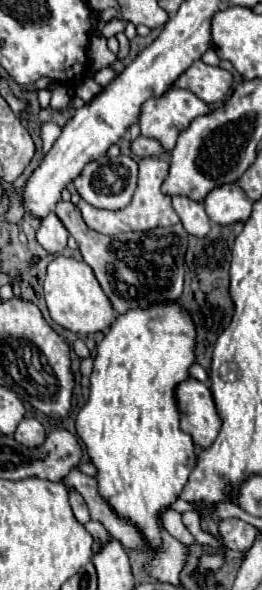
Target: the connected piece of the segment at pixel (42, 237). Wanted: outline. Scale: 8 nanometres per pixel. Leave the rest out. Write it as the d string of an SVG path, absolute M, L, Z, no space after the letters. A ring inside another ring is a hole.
M49 214L41 226L39 226L39 232L37 232L37 240L39 244L51 252L51 254L57 254L57 252L63 252L67 248L67 240L69 240L69 230L63 226L63 222L57 218L57 214Z

